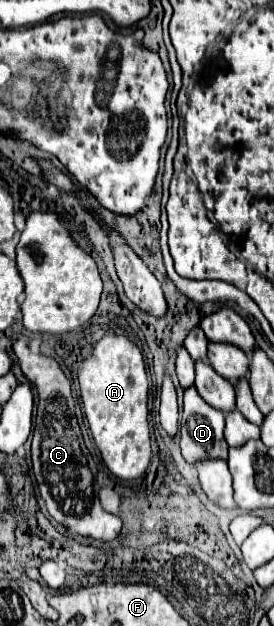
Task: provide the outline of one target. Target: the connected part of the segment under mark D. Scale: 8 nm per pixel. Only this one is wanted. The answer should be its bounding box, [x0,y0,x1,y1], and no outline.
[181,385,227,463]

